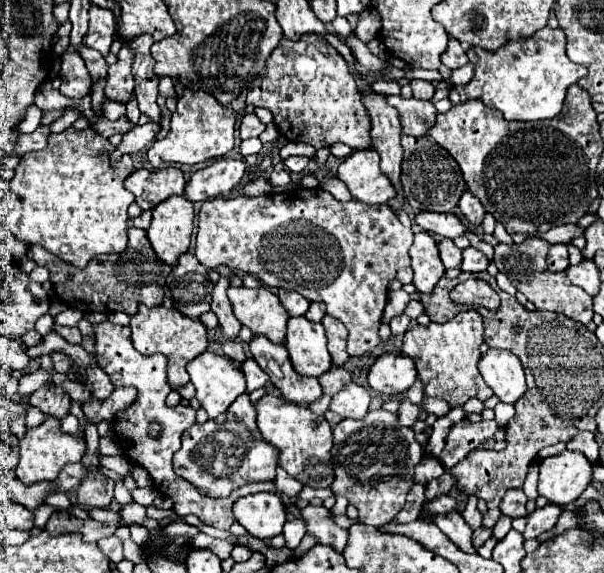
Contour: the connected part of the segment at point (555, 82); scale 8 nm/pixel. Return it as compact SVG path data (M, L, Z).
M543 27L523 43L509 41L497 51L471 47L467 57L475 67L475 75L467 85L451 87L451 103L481 99L487 107L499 109L507 121L537 121L559 115L567 87L587 75L587 67L571 63L565 55L565 33L559 27Z

